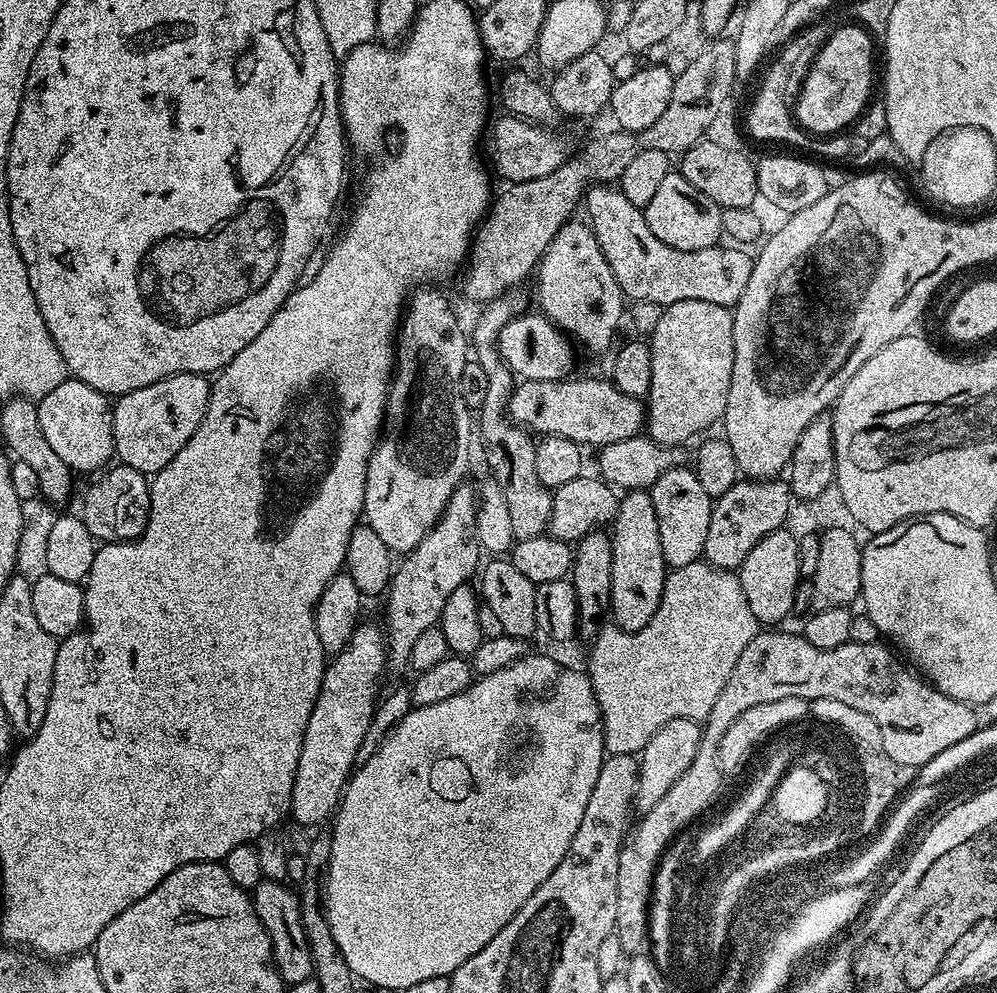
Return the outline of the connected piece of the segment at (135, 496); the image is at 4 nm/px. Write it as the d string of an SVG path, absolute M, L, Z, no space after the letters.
M117 463L115 467L109 467L103 475L96 478L101 480L96 480L89 486L88 493L84 496L84 512L82 511L86 530L90 530L97 542L109 544L140 539L146 530L150 514L149 477L125 464Z

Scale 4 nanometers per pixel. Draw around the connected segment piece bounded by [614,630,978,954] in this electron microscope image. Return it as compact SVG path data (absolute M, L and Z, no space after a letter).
M761 630L756 637L742 650L734 671L730 674L726 686L722 686L722 694L714 701L708 719L703 721L700 734L700 745L690 770L662 794L662 798L650 809L643 813L640 821L635 821L630 835L625 839L624 849L618 858L618 914L614 934L622 942L625 953L636 954L645 947L649 939L649 911L652 902L653 880L656 869L669 849L675 836L687 826L691 820L696 820L720 796L720 743L728 733L728 728L750 706L762 706L762 702L778 702L778 698L802 698L811 702L814 698L835 698L838 702L846 702L846 706L854 706L854 710L862 710L862 714L870 714L874 722L878 722L878 730L882 730L882 746L884 752L897 766L905 764L909 770L915 770L920 765L930 762L934 754L942 754L954 742L962 742L977 730L976 708L966 702L958 702L937 688L932 687L923 675L917 674L891 647L883 643L854 644L846 643L834 646L834 650L818 650L818 646L810 646L803 634L796 636L792 632L776 632L780 630Z

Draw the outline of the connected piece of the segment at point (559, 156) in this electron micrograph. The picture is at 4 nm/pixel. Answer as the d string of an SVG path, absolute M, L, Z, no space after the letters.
M500 114L500 117L491 125L490 128L490 135L487 137L486 140L486 148L488 151L488 148L490 151L492 151L492 164L491 167L494 169L496 167L496 172L498 175L501 176L502 179L504 179L504 182L507 182L508 184L517 184L518 182L530 182L534 178L542 178L545 176L545 174L554 174L554 170L558 170L558 166L562 166L568 161L569 155L570 155L570 149L568 149L568 140L566 137L563 136L560 132L555 132L554 129L552 129L552 126L545 126L543 123L540 122L533 122L530 120L521 120L519 116L513 116L511 114Z

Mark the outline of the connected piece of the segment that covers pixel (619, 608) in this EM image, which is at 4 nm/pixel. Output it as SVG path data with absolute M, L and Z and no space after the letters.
M628 490L619 497L616 517L610 525L612 537L612 581L610 582L611 623L623 632L637 632L654 618L662 602L662 590L669 574L669 567L662 554L658 534L658 514L654 510L651 491Z

